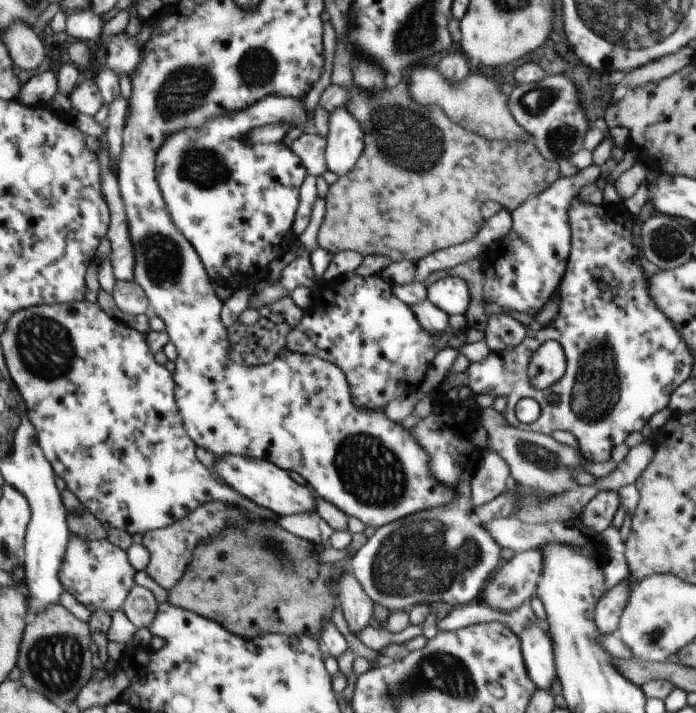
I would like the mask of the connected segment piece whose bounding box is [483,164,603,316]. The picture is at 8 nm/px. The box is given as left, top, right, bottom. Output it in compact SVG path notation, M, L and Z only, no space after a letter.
M592 164L586 168L580 169L574 176L559 177L548 190L540 194L533 195L511 212L512 226L508 236L518 236L512 240L502 240L501 244L504 248L504 258L498 258L498 262L494 262L494 272L486 273L483 286L484 310L486 314L507 314L510 310L516 312L524 312L524 314L536 315L540 312L540 308L551 300L550 296L556 292L556 288L561 286L562 278L565 276L565 267L568 265L570 252L570 226L568 226L568 210L574 202L574 198L578 197L580 188L592 184L603 176L602 167Z

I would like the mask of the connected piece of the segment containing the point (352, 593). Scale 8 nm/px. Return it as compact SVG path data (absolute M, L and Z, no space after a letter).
M346 568L346 574L340 580L340 602L344 620L352 634L357 635L374 619L375 603L362 590L360 582L352 574L352 568Z

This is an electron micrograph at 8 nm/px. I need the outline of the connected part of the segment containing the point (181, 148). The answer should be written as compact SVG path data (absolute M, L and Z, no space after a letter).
M270 95L252 108L212 118L204 128L186 128L172 134L158 154L158 180L178 228L193 242L213 280L224 282L233 291L256 288L270 278L270 264L293 248L292 222L298 208L298 194L306 178L305 164L287 146L250 142L254 129L282 122L306 127L305 97Z

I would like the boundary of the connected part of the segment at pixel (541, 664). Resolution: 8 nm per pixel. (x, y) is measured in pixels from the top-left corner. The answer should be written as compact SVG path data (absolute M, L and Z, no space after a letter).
M528 624L517 632L517 636L521 639L522 654L525 656L530 680L538 689L550 690L552 682L556 680L557 664L554 664L556 654L552 654L552 644L546 630L536 624Z

